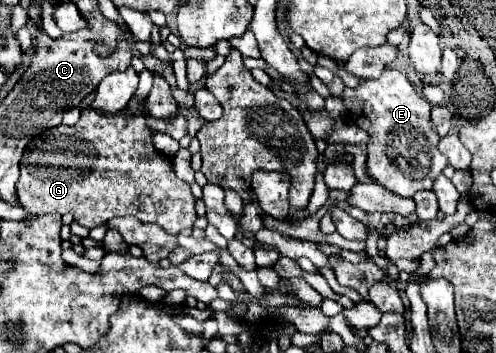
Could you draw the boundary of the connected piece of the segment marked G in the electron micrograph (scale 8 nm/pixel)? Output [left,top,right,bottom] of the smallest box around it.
[16,102,198,236]

